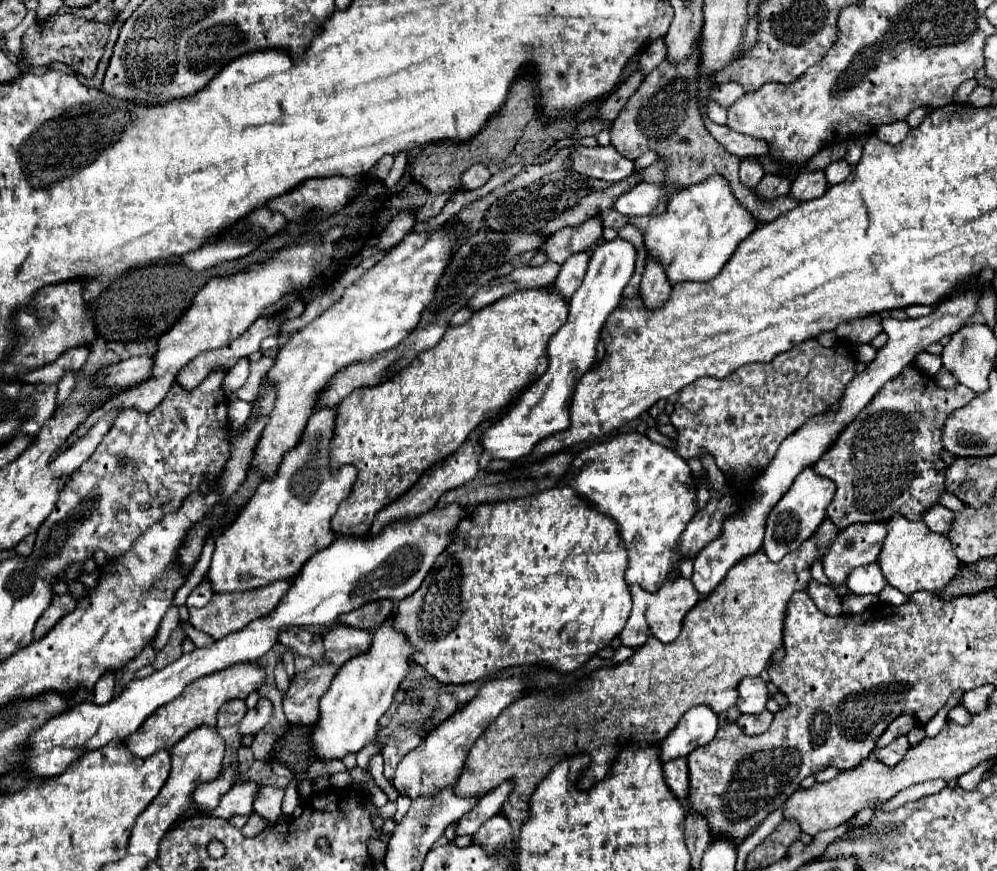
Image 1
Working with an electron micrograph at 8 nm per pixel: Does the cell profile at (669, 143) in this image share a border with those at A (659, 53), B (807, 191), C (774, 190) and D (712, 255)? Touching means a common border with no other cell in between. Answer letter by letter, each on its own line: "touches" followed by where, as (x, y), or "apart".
A: touches (655, 67)
B: touches (793, 198)
C: touches (767, 199)
D: touches (732, 190)

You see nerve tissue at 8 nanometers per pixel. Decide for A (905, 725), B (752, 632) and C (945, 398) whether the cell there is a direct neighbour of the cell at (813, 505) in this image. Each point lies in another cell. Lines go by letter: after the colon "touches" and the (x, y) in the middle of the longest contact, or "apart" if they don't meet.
A: apart
B: touches (790, 551)
C: touches (830, 480)

